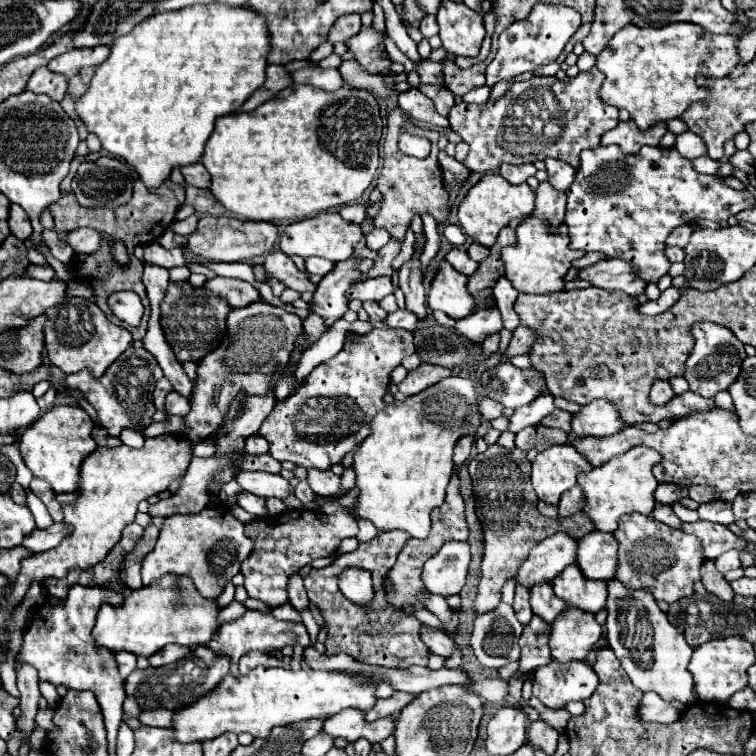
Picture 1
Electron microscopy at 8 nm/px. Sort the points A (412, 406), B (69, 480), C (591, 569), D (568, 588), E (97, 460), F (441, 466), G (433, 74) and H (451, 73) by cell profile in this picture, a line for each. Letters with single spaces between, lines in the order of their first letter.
A F
B
C
D
E
G
H

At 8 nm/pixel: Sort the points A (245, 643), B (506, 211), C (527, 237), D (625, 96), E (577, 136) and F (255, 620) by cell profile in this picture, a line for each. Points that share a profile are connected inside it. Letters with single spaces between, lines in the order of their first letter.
A F
B
C
D
E

